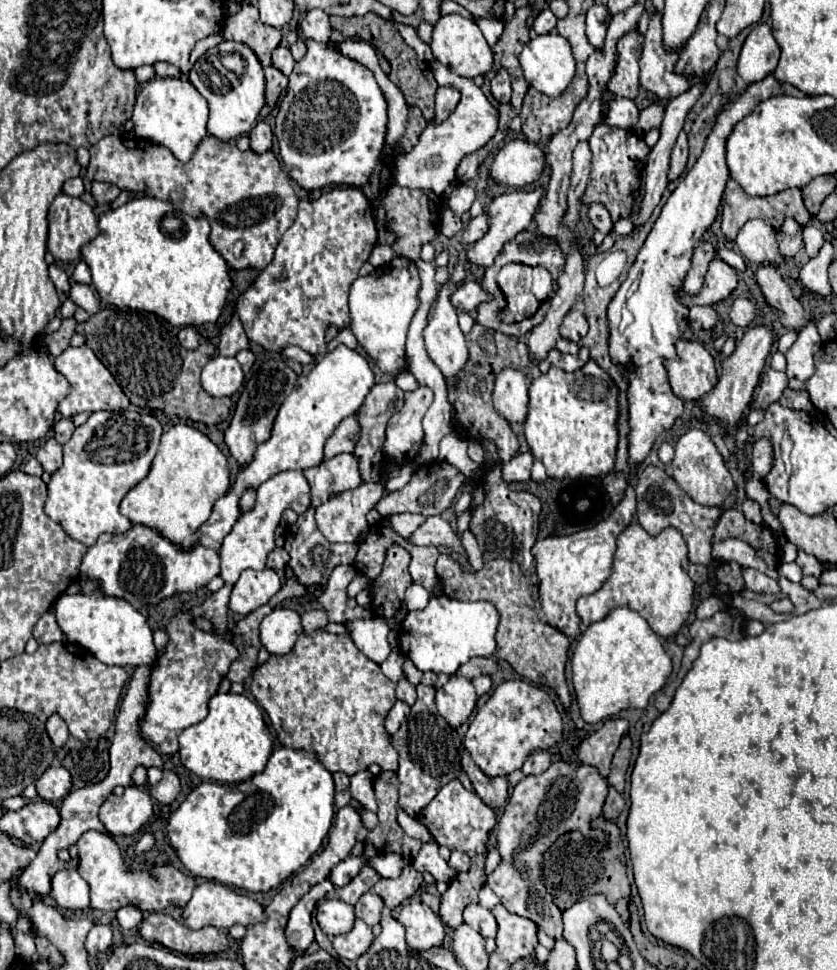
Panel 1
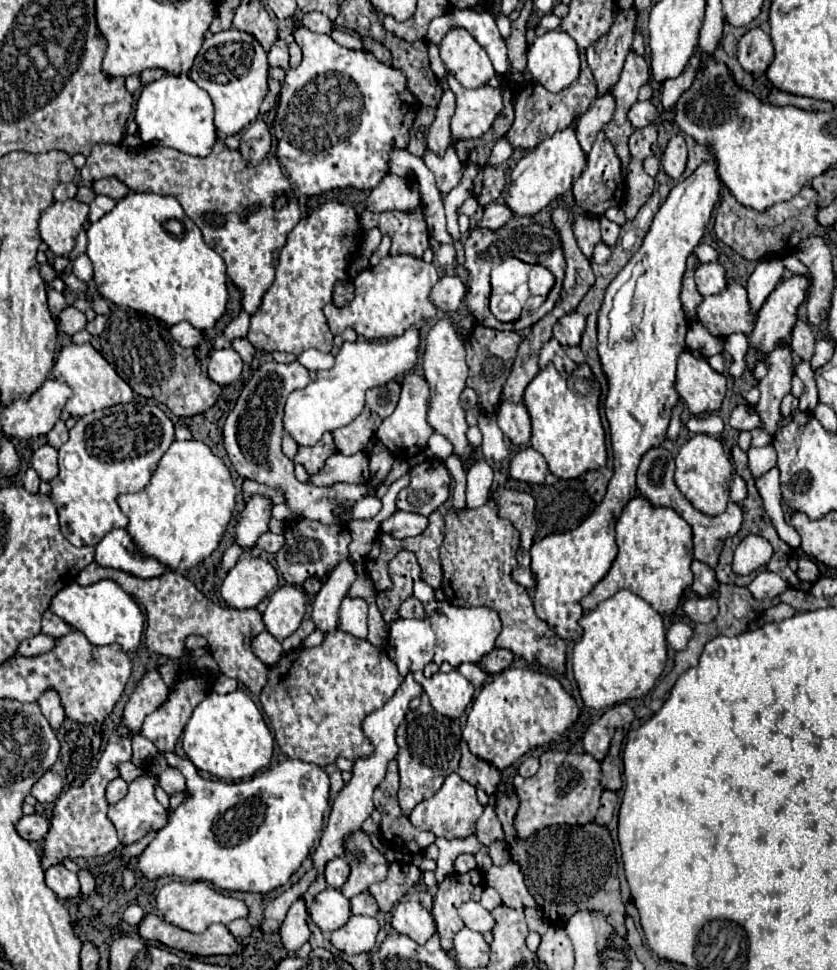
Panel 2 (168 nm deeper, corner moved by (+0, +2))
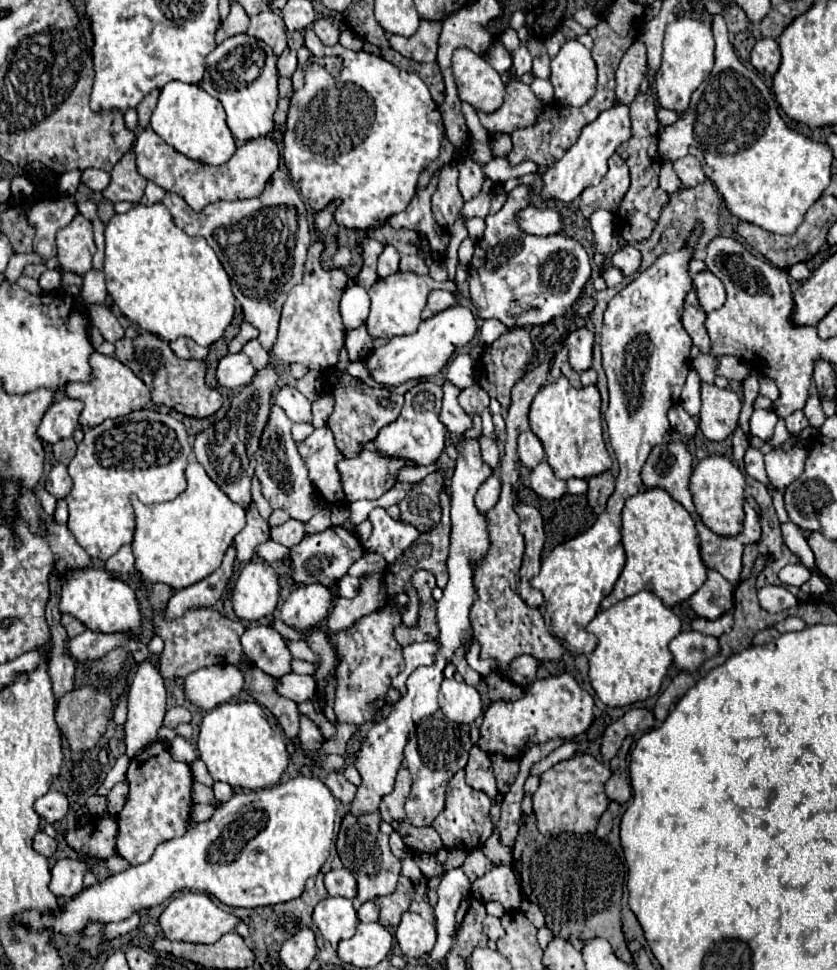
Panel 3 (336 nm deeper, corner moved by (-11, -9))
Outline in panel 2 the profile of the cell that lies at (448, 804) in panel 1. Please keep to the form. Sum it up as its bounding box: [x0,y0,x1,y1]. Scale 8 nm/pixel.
[409,774,483,840]

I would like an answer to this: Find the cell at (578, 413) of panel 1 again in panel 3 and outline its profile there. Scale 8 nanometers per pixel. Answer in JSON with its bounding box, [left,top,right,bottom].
[528,377,612,479]

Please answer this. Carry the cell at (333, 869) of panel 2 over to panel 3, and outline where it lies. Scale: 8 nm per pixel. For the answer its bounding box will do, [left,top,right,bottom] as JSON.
[324,869,356,899]

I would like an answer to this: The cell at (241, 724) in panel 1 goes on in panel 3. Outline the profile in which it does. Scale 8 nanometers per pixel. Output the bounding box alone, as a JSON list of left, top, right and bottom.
[198,701,288,791]

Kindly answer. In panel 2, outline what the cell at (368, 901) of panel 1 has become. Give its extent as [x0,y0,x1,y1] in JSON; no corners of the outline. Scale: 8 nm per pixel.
[351,892,379,916]

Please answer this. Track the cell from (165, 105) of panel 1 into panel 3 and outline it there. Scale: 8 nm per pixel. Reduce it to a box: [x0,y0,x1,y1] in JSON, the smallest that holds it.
[150,81,236,165]

